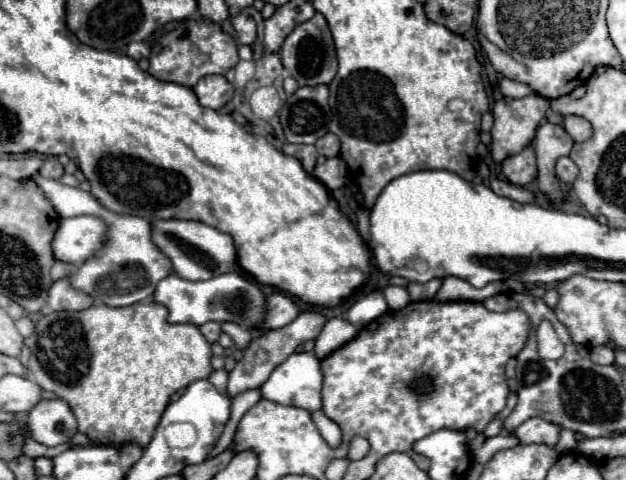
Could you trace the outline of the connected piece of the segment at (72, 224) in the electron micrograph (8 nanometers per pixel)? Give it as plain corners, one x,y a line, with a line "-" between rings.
69,217
59,221
59,229
53,237
53,255
57,261
77,267
83,259
89,259
95,253
95,247
103,243
105,227
99,217

